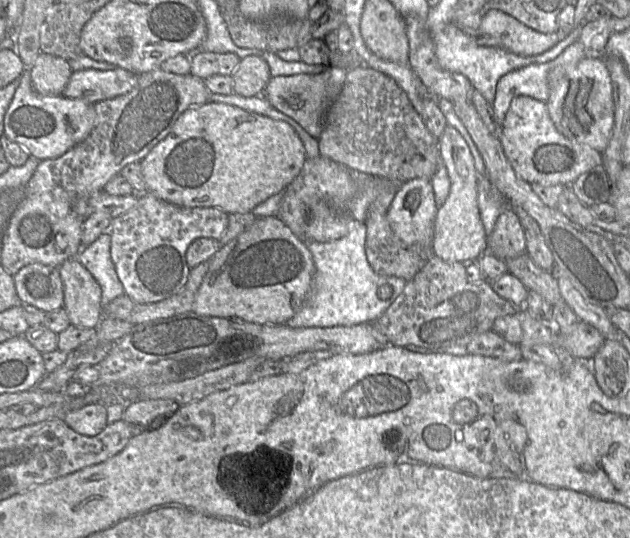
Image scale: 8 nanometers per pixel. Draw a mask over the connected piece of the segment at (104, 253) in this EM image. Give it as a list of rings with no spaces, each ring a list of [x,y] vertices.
[[[102,233],[88,247],[82,247],[76,257],[92,274],[102,290],[102,308],[125,293],[111,257],[111,236]]]

